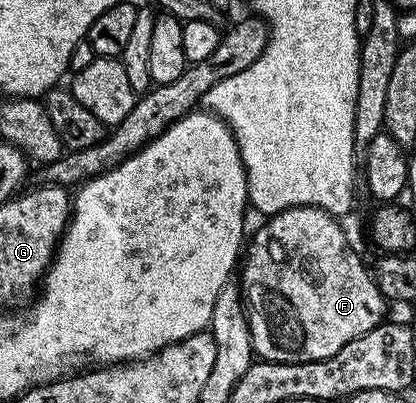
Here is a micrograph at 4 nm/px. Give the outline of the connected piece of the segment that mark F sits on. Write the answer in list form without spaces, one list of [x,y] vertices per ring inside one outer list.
[[[291,206],[271,215],[268,222],[246,246],[243,259],[244,282],[242,297],[248,316],[248,331],[252,337],[252,349],[257,359],[266,362],[317,362],[334,356],[350,340],[370,332],[385,321],[384,293],[376,285],[376,279],[364,267],[356,250],[348,246],[341,224],[325,210],[314,206]]]

